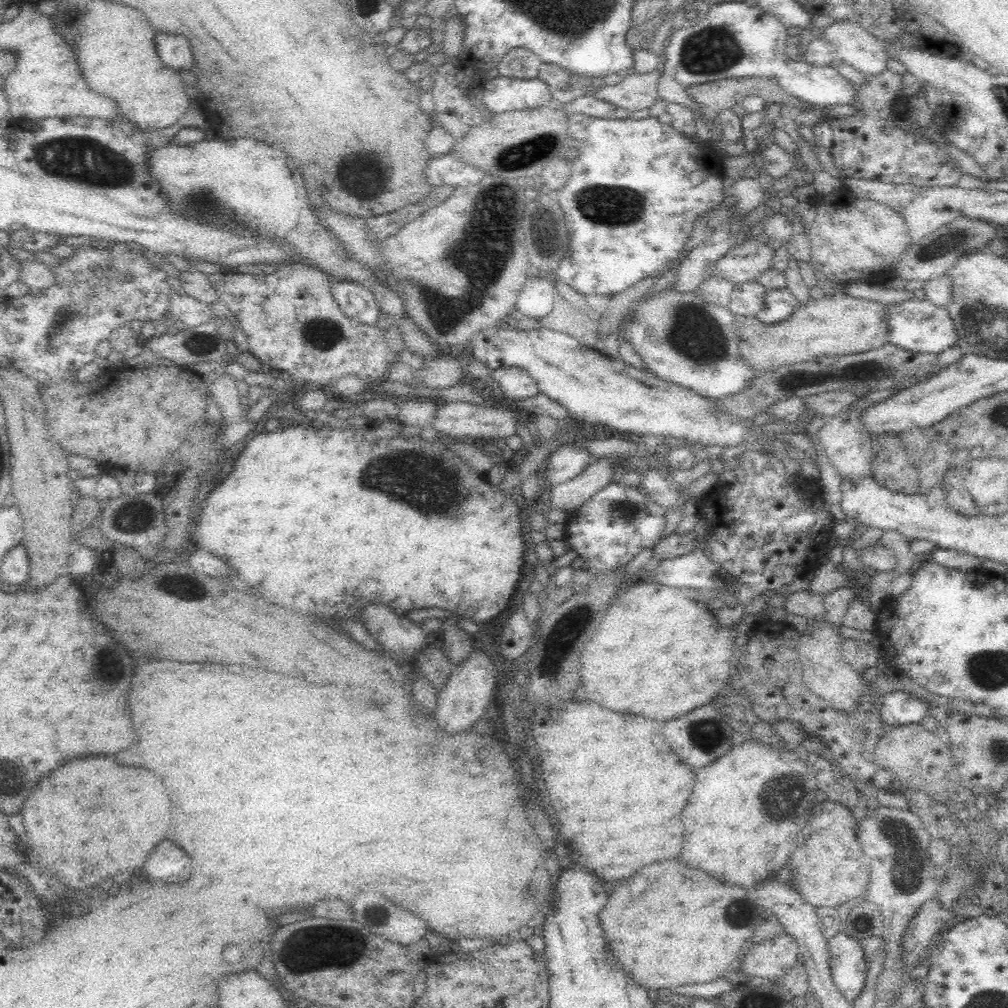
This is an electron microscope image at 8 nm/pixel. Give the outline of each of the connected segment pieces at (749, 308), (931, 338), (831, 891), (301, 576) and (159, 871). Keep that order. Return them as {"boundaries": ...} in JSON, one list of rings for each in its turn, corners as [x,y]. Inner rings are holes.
{"boundaries":[[[[756,281],[733,285],[730,302],[726,308],[733,315],[756,316],[763,307],[766,291],[767,288],[756,283]]],[[[913,297],[888,305],[886,309],[888,309],[888,314],[886,314],[888,342],[893,345],[904,350],[930,354],[942,353],[948,346],[956,345],[956,340],[958,340],[956,329],[946,307],[936,306],[925,298]]],[[[822,802],[822,804],[814,806],[812,814],[808,818],[808,824],[802,828],[800,838],[798,838],[796,850],[800,850],[800,852],[794,852],[792,858],[788,858],[788,864],[792,870],[792,880],[789,880],[788,883],[797,890],[804,902],[815,908],[838,908],[844,904],[852,905],[858,900],[862,900],[867,893],[868,860],[864,858],[860,844],[856,840],[856,820],[852,818],[851,811],[848,807],[836,804],[836,802]],[[806,850],[808,850],[808,854],[806,854],[808,860],[802,858],[802,854]]],[[[293,417],[284,422],[283,425],[274,430],[266,431],[259,429],[246,437],[240,443],[242,452],[233,458],[234,464],[229,464],[226,468],[230,478],[224,478],[209,495],[202,500],[199,507],[199,514],[194,522],[194,542],[200,544],[204,550],[216,554],[216,556],[226,556],[230,558],[232,568],[236,574],[250,586],[258,590],[260,596],[264,596],[268,602],[284,606],[284,608],[294,608],[294,610],[310,610],[314,614],[344,614],[344,616],[354,616],[356,612],[362,610],[362,606],[370,602],[382,602],[390,608],[394,608],[399,615],[405,615],[412,608],[444,608],[450,610],[454,616],[468,618],[474,623],[480,624],[498,616],[512,599],[512,594],[516,592],[516,584],[520,580],[520,570],[522,570],[522,558],[524,558],[524,539],[522,539],[522,526],[525,525],[524,517],[519,503],[518,493],[505,496],[498,488],[492,486],[486,476],[474,474],[454,452],[446,448],[446,442],[424,442],[420,437],[413,438],[400,437],[402,423],[381,422],[373,429],[362,430],[348,428],[348,430],[336,430],[324,426],[324,430],[316,428],[304,428]]],[[[164,840],[148,856],[144,870],[150,878],[164,880],[164,882],[174,882],[174,878],[180,876],[184,872],[184,868],[190,866],[190,862],[192,862],[190,856],[182,848]]]]}

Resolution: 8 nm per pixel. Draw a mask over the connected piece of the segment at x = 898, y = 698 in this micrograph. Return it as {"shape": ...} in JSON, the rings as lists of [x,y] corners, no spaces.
{"shape":[[[896,690],[882,696],[879,713],[882,723],[892,727],[920,722],[927,716],[929,709],[925,700]]]}

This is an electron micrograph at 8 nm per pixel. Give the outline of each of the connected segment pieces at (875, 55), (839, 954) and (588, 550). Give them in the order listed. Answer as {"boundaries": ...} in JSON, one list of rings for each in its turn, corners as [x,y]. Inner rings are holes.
{"boundaries":[[[[834,20],[821,36],[835,47],[837,62],[854,67],[861,73],[877,75],[887,69],[884,43],[857,23]]],[[[844,932],[827,942],[831,977],[836,988],[849,1000],[856,998],[864,986],[866,960],[861,945]]],[[[618,482],[610,483],[604,486],[602,490],[598,490],[590,500],[586,500],[578,508],[571,512],[571,515],[566,513],[566,521],[564,522],[564,532],[562,539],[568,550],[575,550],[578,557],[584,558],[588,563],[586,569],[590,576],[593,577],[599,572],[618,571],[625,564],[634,558],[638,553],[645,548],[652,549],[655,544],[662,538],[662,530],[666,526],[666,509],[648,496],[648,492],[644,487],[637,485],[624,485]]]]}

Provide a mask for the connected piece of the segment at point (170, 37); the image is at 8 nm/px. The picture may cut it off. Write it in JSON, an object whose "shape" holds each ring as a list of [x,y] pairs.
{"shape":[[[157,32],[154,39],[158,57],[170,69],[192,69],[192,66],[196,65],[186,38],[167,32]]]}

